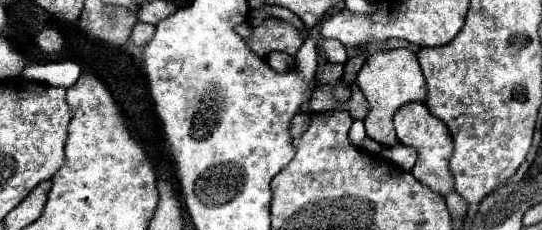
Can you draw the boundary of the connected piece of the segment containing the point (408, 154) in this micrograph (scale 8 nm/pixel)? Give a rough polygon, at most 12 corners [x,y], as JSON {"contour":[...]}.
{"contour":[[395,145],[383,149],[383,157],[403,171],[417,161],[413,147]]}

